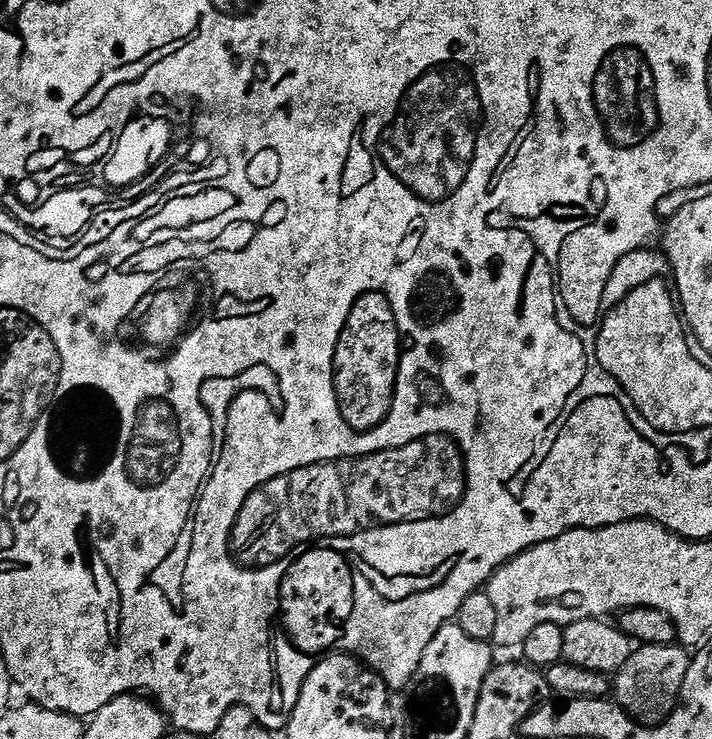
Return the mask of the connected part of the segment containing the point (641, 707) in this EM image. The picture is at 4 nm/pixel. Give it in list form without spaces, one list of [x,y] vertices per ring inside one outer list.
[[[666,644],[662,648],[649,648],[643,651],[637,647],[632,656],[614,676],[615,703],[623,708],[632,720],[645,720],[648,723],[656,723],[663,719],[675,700],[676,692],[680,691],[682,680],[686,675],[690,661],[685,660],[689,651],[682,646],[672,651],[672,644]]]

